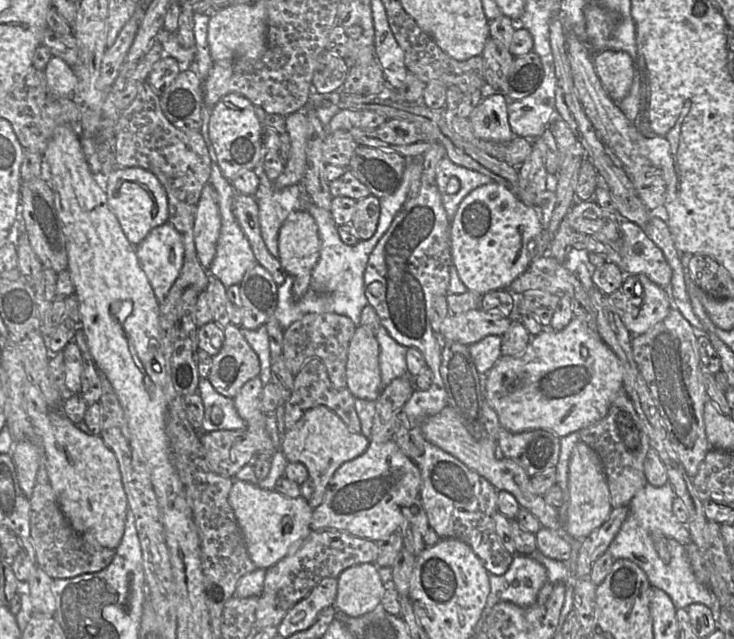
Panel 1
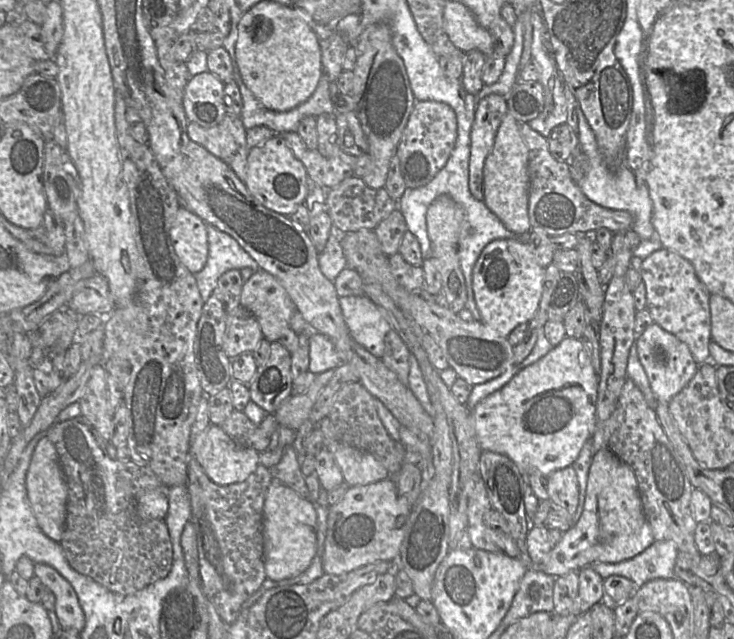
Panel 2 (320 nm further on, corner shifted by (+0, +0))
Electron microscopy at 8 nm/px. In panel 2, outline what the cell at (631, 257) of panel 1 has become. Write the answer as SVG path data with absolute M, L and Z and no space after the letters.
M662 247L639 263L639 271L646 286L646 309L655 323L684 342L698 364L711 362L711 293L700 281L691 262Z

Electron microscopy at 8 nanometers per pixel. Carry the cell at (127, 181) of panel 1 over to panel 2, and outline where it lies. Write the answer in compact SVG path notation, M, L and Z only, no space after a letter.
M181 206L171 228L171 239L184 266L193 274L201 271L208 257L207 223Z

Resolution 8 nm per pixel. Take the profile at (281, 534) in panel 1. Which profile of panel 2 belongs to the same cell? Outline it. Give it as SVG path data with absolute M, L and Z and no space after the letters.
M273 478L263 507L264 563L267 578L281 581L299 576L311 565L317 552L316 505Z

